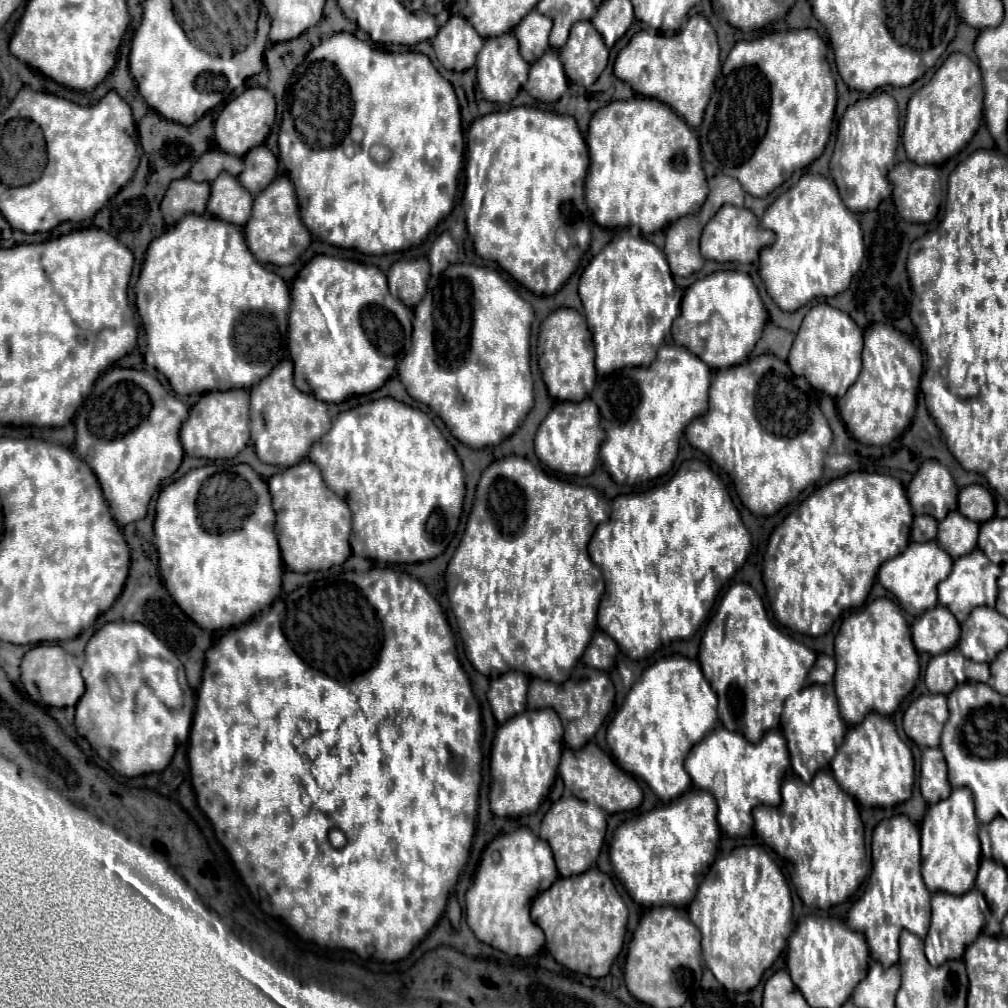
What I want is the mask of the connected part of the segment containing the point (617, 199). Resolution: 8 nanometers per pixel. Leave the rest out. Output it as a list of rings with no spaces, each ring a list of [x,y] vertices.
[[[651,98],[617,100],[597,110],[589,122],[591,166],[585,180],[587,206],[603,228],[639,226],[651,234],[701,208],[707,182],[695,132],[663,102]]]

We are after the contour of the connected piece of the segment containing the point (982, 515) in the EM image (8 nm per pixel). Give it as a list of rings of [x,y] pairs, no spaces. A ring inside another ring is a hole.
[[[971,484],[965,486],[959,492],[959,512],[963,516],[967,516],[969,520],[975,522],[985,522],[989,518],[995,516],[995,504],[993,504],[993,496],[987,488],[979,486],[979,484]]]

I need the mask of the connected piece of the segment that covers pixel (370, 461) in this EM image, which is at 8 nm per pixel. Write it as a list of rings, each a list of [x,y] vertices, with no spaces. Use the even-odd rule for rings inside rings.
[[[381,398],[369,404],[363,404],[359,408],[351,408],[347,412],[341,412],[337,416],[337,420],[333,422],[331,430],[313,444],[311,452],[309,452],[309,460],[315,462],[323,474],[325,484],[339,496],[343,498],[351,512],[353,512],[353,536],[351,536],[351,548],[353,554],[357,556],[365,556],[365,558],[373,558],[373,560],[381,560],[381,562],[389,562],[389,564],[415,564],[415,562],[425,562],[431,558],[437,558],[443,554],[443,550],[449,546],[449,542],[453,540],[455,528],[459,524],[459,516],[461,516],[461,508],[463,508],[463,496],[465,496],[465,480],[463,480],[463,468],[461,468],[461,460],[457,460],[457,454],[453,450],[453,446],[443,438],[443,434],[439,432],[439,428],[433,424],[433,420],[421,412],[415,410],[395,398]]]

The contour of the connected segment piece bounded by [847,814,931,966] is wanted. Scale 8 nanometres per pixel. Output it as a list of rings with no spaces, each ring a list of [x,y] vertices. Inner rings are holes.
[[[899,814],[879,822],[873,830],[873,872],[863,896],[847,914],[847,926],[865,934],[871,958],[879,960],[883,966],[891,966],[899,960],[901,930],[909,930],[923,940],[927,936],[929,922],[931,894],[921,878],[919,828],[907,816]]]

